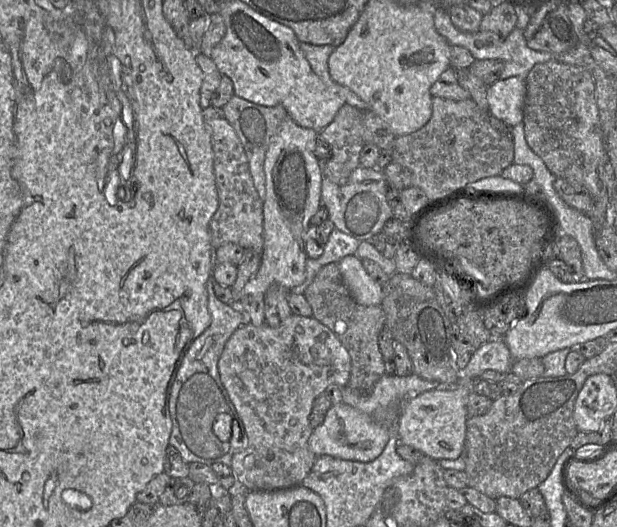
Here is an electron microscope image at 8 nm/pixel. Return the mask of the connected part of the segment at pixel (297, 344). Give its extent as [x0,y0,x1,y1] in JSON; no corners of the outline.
[218,314,351,491]

